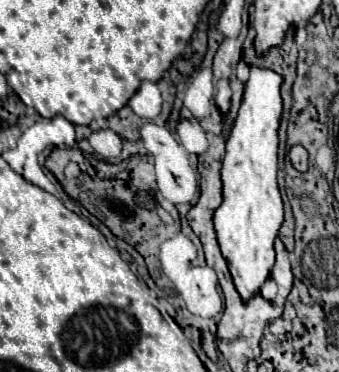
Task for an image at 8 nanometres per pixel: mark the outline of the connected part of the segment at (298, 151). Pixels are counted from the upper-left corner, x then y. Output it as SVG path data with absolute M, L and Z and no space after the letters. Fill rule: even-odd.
M294 145L290 149L288 157L290 157L290 163L294 165L294 169L298 169L298 171L306 171L308 169L308 151L302 145Z

